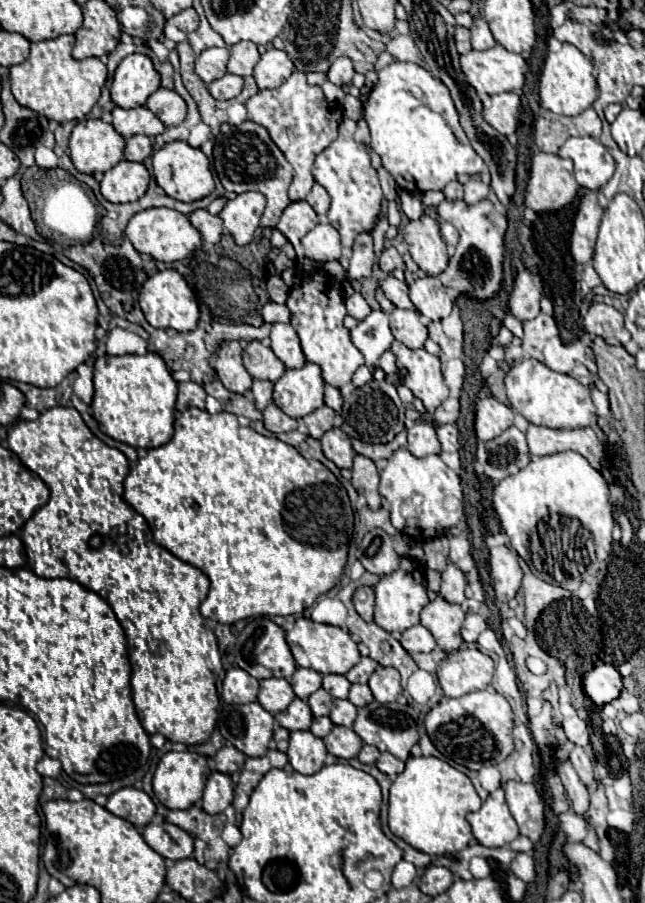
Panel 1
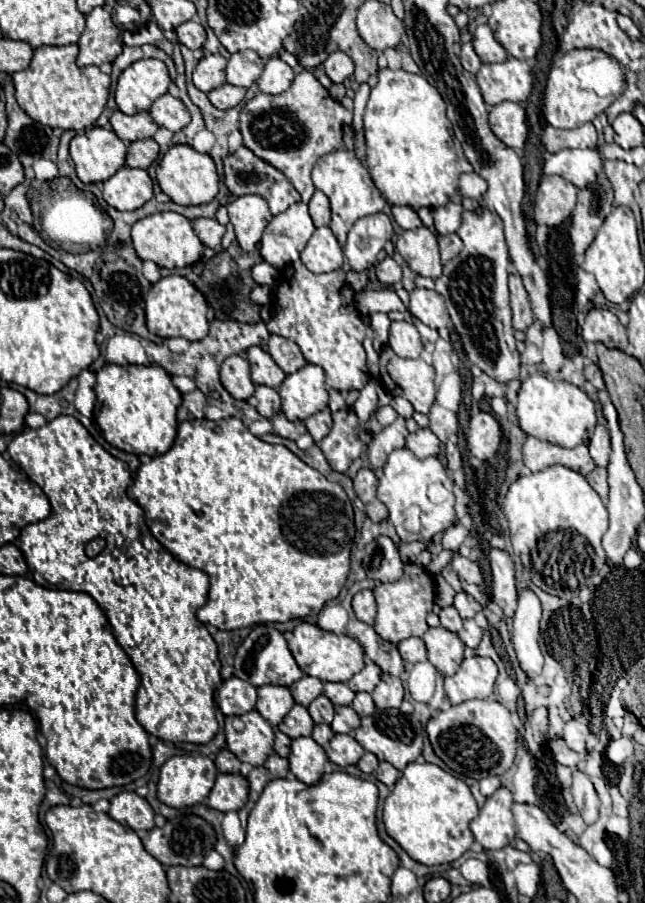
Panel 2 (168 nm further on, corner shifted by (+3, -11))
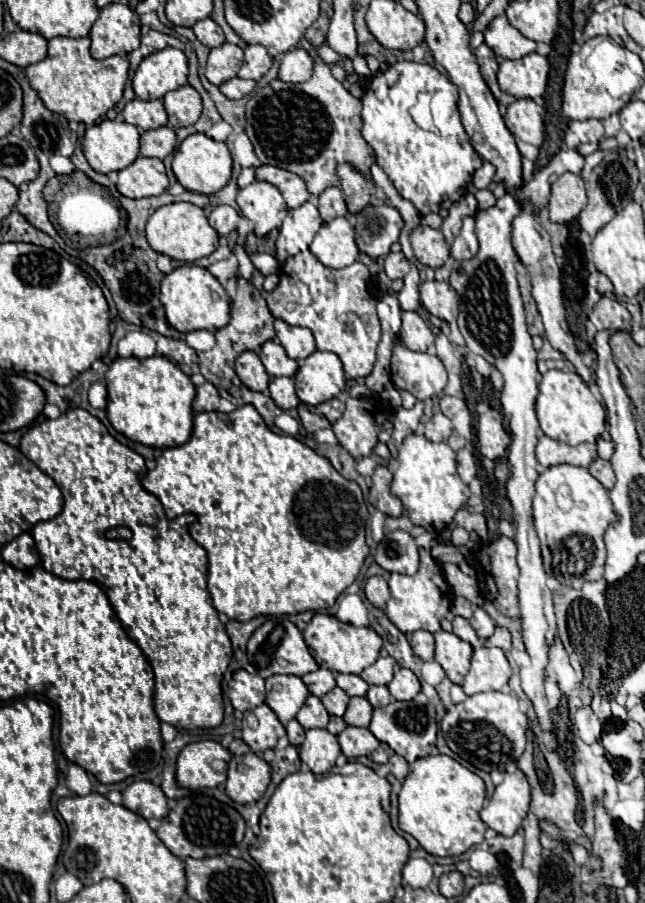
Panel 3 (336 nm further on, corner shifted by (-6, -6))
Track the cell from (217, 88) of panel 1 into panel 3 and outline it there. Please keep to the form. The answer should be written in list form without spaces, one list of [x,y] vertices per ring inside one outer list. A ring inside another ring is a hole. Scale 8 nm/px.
[[[232,78],[228,82],[224,82],[220,86],[220,92],[232,100],[238,100],[238,98],[244,98],[246,94],[250,94],[254,90],[256,82],[254,80],[244,80],[244,78]]]

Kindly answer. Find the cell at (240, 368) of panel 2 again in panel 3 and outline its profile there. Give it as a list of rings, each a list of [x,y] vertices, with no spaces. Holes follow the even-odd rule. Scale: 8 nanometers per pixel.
[[[242,352],[236,360],[236,374],[240,376],[240,380],[250,388],[250,390],[256,390],[256,392],[264,392],[268,388],[268,382],[270,382],[270,376],[264,368],[264,364],[260,362],[258,354],[256,352]]]

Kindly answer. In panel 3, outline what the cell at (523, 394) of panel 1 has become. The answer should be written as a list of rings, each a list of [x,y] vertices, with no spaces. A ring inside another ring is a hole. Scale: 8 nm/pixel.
[[[548,370],[538,384],[540,394],[536,398],[536,412],[540,428],[546,436],[566,442],[570,446],[582,442],[596,442],[596,438],[606,428],[606,410],[594,398],[590,388],[582,382],[576,372],[562,372],[562,370]]]

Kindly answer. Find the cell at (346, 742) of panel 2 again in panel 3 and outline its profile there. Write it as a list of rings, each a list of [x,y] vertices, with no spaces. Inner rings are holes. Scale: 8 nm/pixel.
[[[348,726],[342,734],[338,734],[338,742],[346,758],[370,756],[380,746],[380,740],[376,740],[376,736],[368,728],[356,726]]]

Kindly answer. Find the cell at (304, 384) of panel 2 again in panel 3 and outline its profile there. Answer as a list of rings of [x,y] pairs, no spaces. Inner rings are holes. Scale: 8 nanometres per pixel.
[[[316,350],[300,362],[294,382],[298,398],[304,404],[316,406],[324,400],[336,398],[346,388],[346,374],[334,352]]]

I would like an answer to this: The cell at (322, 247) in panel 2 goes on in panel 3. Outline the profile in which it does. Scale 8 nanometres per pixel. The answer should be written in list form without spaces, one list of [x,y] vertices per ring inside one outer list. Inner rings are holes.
[[[346,218],[326,222],[316,232],[310,252],[328,268],[346,268],[358,260],[354,228]]]

